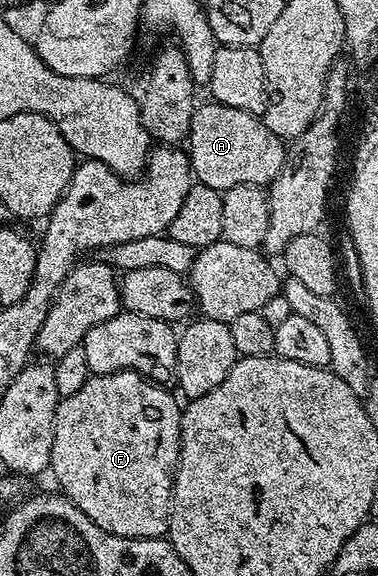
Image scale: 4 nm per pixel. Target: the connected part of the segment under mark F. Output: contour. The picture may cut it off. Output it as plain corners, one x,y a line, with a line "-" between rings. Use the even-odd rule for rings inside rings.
117,371
107,375
91,375
83,387
67,399
59,398
56,409
56,425
52,437
52,457
49,470
54,471
54,479
59,483
61,494
70,499
93,523
100,525
113,535
133,539
160,539
170,530
170,501
174,490
174,471
178,468
178,454
182,440
182,407
169,395
165,386
151,383
149,379
135,371

